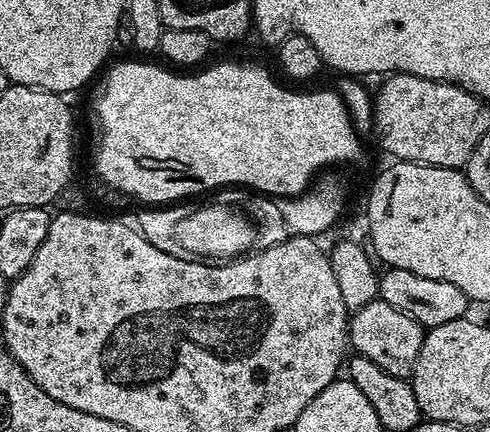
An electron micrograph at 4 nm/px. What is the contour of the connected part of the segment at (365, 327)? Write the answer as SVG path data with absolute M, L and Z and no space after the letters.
M379 297L364 307L351 312L348 321L348 342L355 354L366 357L386 373L399 379L408 379L418 361L418 349L422 349L425 328L414 317L398 313L394 305L386 305Z

